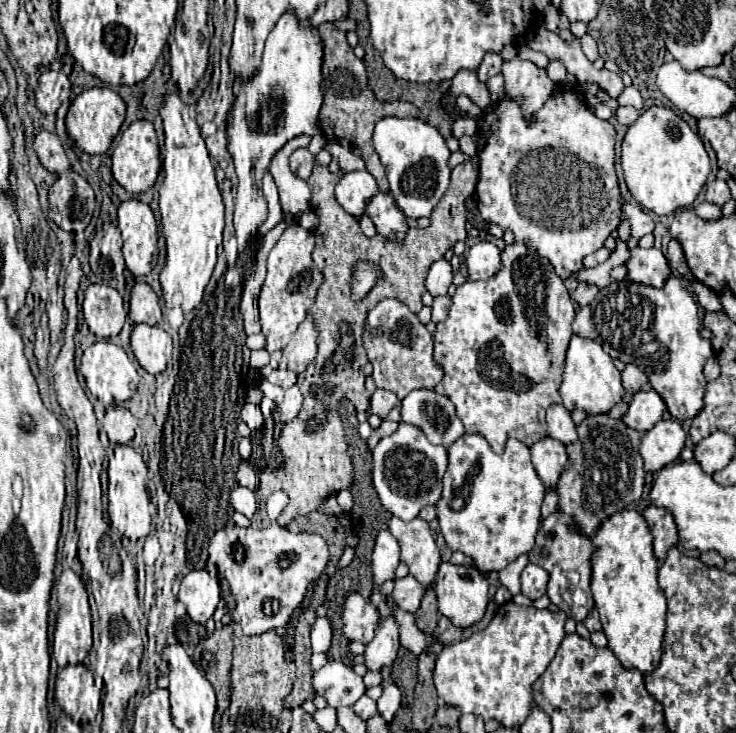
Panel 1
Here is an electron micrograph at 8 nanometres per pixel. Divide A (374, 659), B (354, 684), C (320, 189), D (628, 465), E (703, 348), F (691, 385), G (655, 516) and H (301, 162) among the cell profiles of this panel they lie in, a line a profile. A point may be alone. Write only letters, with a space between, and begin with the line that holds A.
A
B
C
D
E F
G
H

